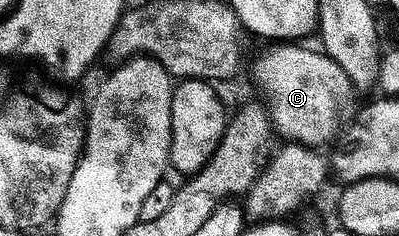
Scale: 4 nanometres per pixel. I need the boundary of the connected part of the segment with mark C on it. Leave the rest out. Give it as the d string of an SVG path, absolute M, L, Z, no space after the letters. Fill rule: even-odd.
M277 44L274 50L269 50L257 63L253 66L253 78L257 81L257 86L261 89L261 94L264 105L269 111L269 119L273 122L274 131L278 135L281 134L285 137L284 141L289 144L296 144L298 146L307 146L310 148L325 148L325 145L336 143L339 135L342 133L343 127L354 117L355 111L358 109L359 103L357 104L357 98L359 98L358 91L354 90L351 80L347 80L347 72L343 72L343 68L339 68L339 64L335 64L335 60L331 60L328 54L324 52L318 52L316 54L313 50L304 50L304 45L301 44Z

